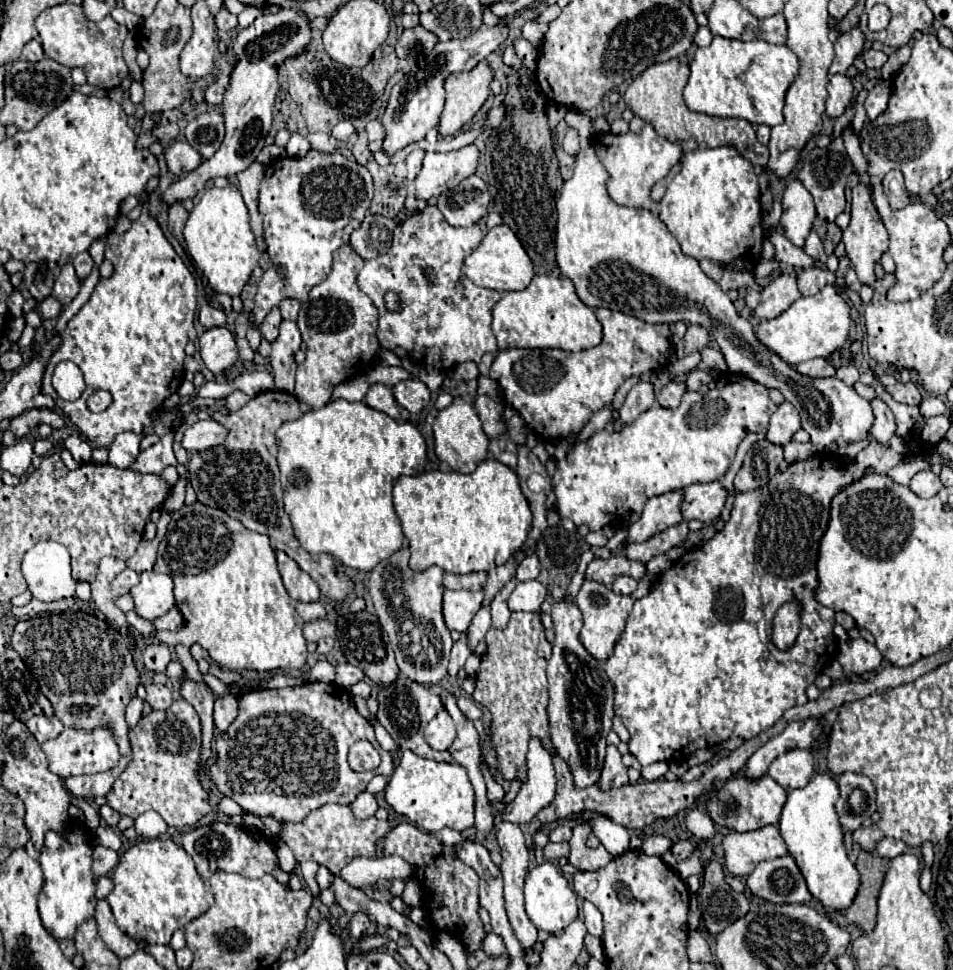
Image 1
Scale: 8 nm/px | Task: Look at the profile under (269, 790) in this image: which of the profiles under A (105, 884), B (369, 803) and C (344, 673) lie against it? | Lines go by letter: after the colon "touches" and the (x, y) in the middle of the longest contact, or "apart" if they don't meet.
A: apart
B: touches (356, 796)
C: touches (339, 685)

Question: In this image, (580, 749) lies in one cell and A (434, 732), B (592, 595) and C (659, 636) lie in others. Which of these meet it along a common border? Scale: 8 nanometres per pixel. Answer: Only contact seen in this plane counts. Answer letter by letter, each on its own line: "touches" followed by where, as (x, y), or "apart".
A: apart
B: touches (579, 635)
C: touches (613, 694)

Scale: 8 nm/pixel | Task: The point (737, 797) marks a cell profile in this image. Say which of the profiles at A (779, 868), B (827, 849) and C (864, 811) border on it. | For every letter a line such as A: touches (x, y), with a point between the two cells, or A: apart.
A: apart
B: touches (782, 808)
C: apart

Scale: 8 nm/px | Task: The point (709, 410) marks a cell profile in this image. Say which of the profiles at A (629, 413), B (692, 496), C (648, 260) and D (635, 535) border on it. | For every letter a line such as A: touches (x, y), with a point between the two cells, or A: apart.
A: touches (639, 414)
B: touches (701, 482)
C: touches (749, 378)
D: touches (658, 494)

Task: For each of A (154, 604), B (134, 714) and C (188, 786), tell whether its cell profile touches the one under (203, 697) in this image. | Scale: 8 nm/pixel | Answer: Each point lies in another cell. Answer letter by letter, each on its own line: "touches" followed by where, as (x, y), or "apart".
A: apart
B: apart
C: touches (200, 726)

